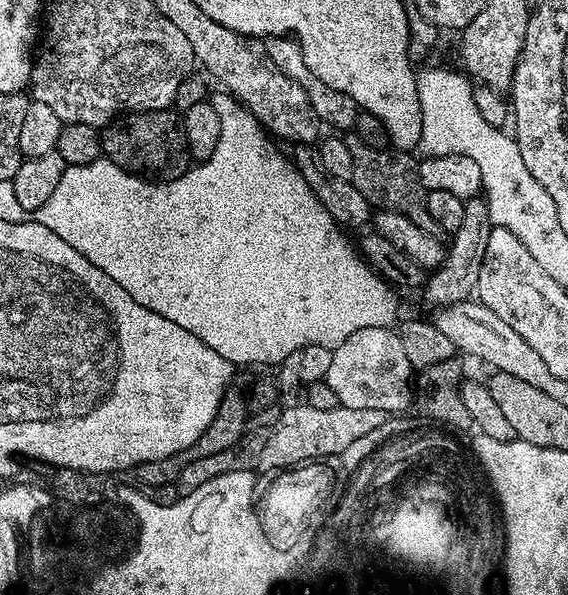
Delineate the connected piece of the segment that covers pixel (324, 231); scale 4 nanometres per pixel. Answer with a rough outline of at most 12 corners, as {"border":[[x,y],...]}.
{"border":[[230,92],[210,158],[34,223],[232,366],[400,319]]}

